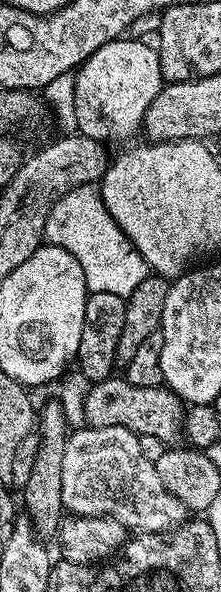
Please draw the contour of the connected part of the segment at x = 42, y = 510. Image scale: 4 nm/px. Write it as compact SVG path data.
M50 400L46 407L39 409L36 414L36 434L40 439L38 442L38 453L34 456L32 464L32 476L28 476L28 484L20 487L20 494L26 501L25 509L28 511L30 518L33 519L37 527L37 534L43 540L49 540L50 537L59 533L60 527L64 521L64 511L62 509L62 489L60 488L60 464L64 456L64 444L68 437L68 423L64 408L57 400Z

